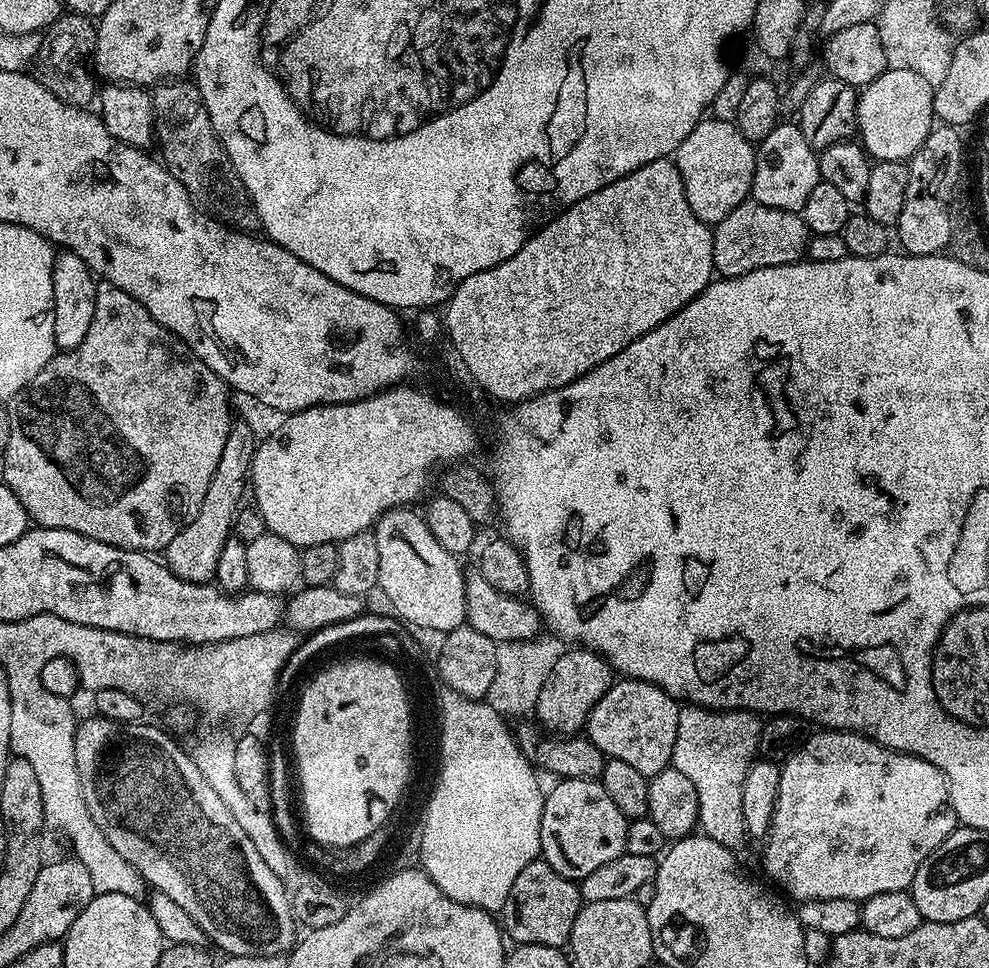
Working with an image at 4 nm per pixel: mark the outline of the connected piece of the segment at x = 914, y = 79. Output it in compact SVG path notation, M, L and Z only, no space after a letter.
M888 68L863 88L856 98L856 132L873 161L912 159L934 127L933 91L934 85L926 82L922 74L897 68Z

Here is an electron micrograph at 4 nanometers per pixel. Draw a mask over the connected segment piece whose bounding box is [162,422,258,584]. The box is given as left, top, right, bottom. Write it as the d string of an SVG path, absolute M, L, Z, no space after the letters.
M233 423L230 434L226 438L226 447L222 449L222 458L218 458L218 467L214 470L214 478L210 478L210 487L206 490L206 498L202 498L202 510L194 517L194 522L186 525L175 536L168 547L163 549L162 556L170 571L178 578L195 584L206 584L215 581L218 570L218 554L222 554L222 546L234 532L236 513L242 507L240 499L246 496L250 484L250 473L258 436L252 433L248 424Z

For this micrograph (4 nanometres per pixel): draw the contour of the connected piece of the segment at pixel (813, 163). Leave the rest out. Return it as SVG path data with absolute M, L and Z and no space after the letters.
M777 123L766 138L755 145L756 165L752 179L751 199L774 210L786 210L799 213L810 198L810 190L818 186L820 179L820 158L817 149L802 138L799 123Z

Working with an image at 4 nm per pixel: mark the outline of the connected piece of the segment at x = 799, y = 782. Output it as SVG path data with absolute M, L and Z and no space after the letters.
M816 730L801 744L800 748L788 760L783 761L780 770L780 781L776 791L776 801L772 811L772 820L768 824L768 834L764 844L764 872L777 884L777 889L785 888L796 902L806 900L821 900L822 898L850 898L851 900L865 901L874 898L874 894L886 894L887 892L907 892L914 882L914 874L918 874L918 866L958 826L956 811L948 800L948 783L944 772L938 770L938 766L930 766L917 756L911 756L905 752L895 752L889 748L883 748L878 742L874 742L869 736L862 736L859 732L838 732L835 730Z

